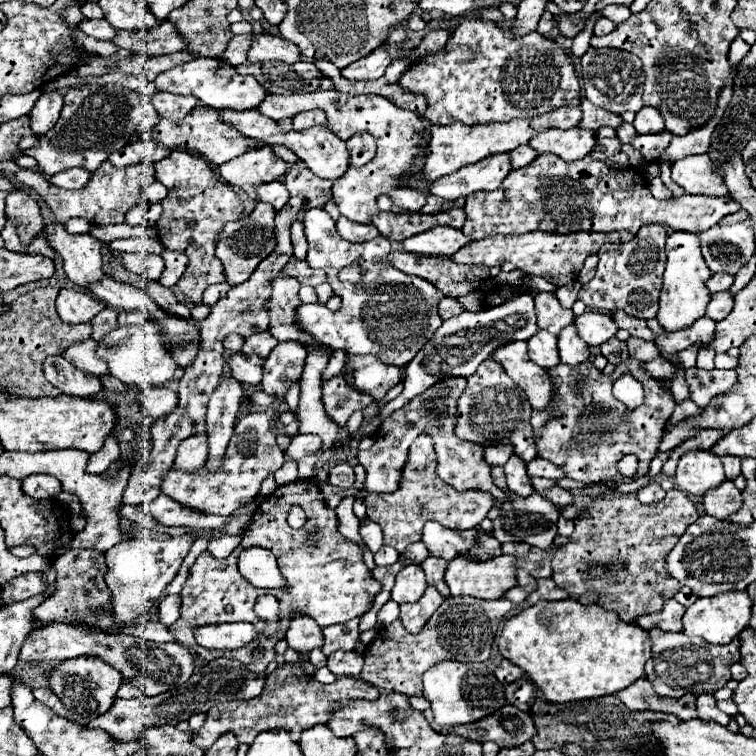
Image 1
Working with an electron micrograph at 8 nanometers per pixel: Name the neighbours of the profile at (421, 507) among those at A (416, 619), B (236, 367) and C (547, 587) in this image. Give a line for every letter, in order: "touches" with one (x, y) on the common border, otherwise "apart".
A: apart
B: apart
C: apart

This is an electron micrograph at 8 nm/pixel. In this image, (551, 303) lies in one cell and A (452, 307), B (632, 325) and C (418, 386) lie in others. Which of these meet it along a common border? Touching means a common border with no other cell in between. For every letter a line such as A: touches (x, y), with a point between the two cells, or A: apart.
A: apart
B: apart
C: touches (535, 313)

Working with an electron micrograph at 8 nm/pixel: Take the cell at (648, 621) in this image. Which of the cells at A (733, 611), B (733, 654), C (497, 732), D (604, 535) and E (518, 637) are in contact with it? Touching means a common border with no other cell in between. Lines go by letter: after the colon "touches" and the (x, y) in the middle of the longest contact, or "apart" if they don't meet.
A: touches (681, 620)
B: touches (664, 630)
C: apart
D: touches (654, 612)
E: touches (640, 627)

